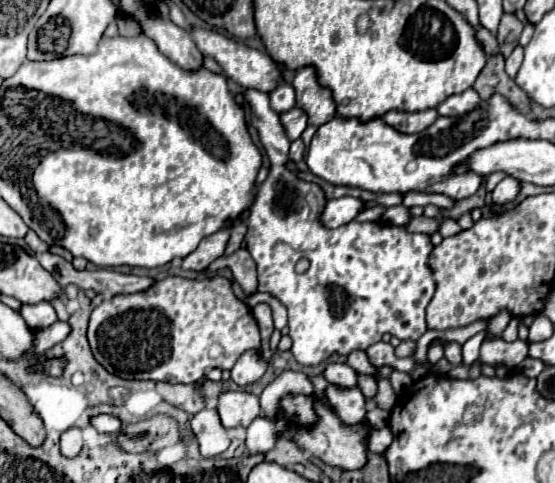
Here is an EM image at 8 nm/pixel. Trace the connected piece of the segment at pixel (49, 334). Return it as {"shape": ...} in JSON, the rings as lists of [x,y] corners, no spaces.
{"shape":[[[56,321],[54,325],[50,325],[46,329],[40,329],[38,333],[34,333],[34,351],[44,353],[46,349],[60,343],[68,335],[68,331],[70,331],[68,323],[62,323],[62,321]]]}

